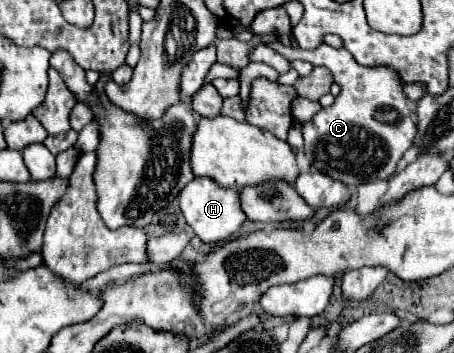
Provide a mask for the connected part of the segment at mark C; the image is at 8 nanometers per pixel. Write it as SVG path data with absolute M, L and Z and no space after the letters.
M281 42L271 44L279 54L289 60L305 60L309 64L325 66L331 70L331 76L341 86L341 94L327 108L321 108L313 120L301 124L305 138L305 158L311 162L311 168L341 180L347 186L359 186L361 182L387 180L401 156L409 150L417 126L411 110L407 110L407 98L403 94L403 84L389 68L371 68L359 65L344 48L331 48L327 44L317 46L315 50L287 48Z

